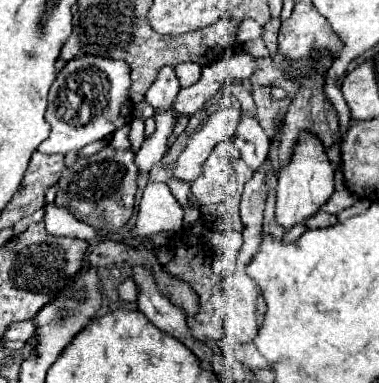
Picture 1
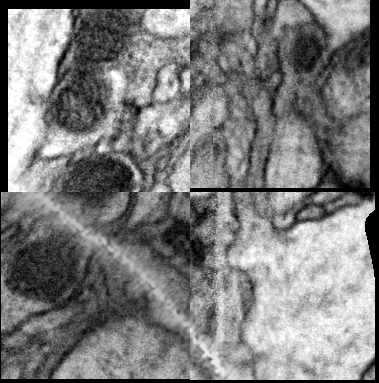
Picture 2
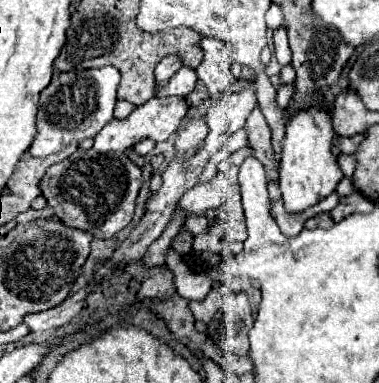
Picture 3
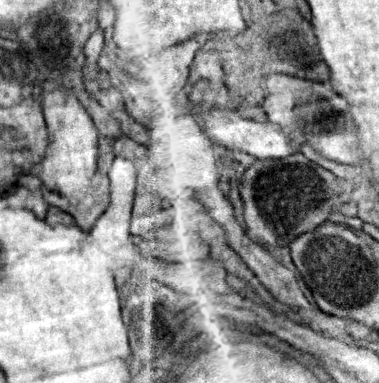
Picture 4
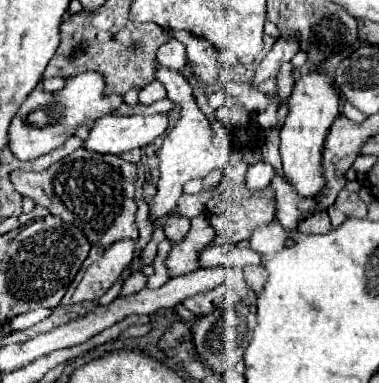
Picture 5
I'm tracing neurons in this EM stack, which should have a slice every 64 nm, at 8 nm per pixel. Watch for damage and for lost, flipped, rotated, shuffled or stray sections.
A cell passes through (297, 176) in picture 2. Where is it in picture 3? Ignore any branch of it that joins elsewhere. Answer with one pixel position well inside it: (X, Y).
(309, 174)

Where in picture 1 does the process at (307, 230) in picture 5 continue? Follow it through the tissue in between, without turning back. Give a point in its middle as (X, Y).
(321, 220)

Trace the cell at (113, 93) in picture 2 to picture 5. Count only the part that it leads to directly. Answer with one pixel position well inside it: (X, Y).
(43, 122)

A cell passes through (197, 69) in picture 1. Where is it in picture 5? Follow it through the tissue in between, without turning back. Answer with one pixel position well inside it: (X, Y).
(153, 92)

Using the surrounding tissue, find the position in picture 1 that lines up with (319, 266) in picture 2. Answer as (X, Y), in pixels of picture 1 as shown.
(328, 274)

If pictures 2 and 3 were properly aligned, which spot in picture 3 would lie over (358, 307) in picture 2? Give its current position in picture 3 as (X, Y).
(367, 315)

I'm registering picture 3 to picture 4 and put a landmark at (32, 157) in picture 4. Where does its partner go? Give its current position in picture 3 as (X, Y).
(344, 163)

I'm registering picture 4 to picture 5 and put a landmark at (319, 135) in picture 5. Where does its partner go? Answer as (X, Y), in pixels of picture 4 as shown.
(57, 129)

